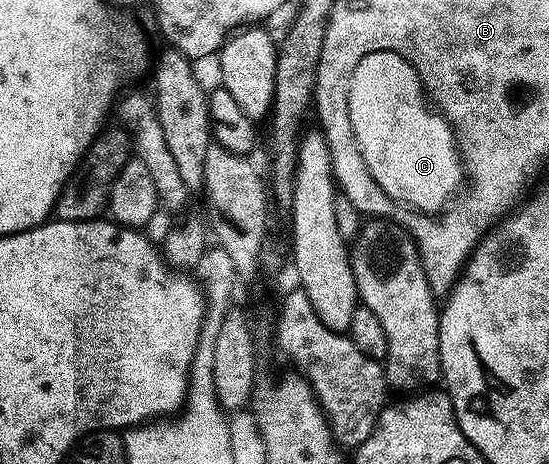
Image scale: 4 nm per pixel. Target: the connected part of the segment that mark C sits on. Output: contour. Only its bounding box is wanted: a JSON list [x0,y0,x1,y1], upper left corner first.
[349,49,463,215]

